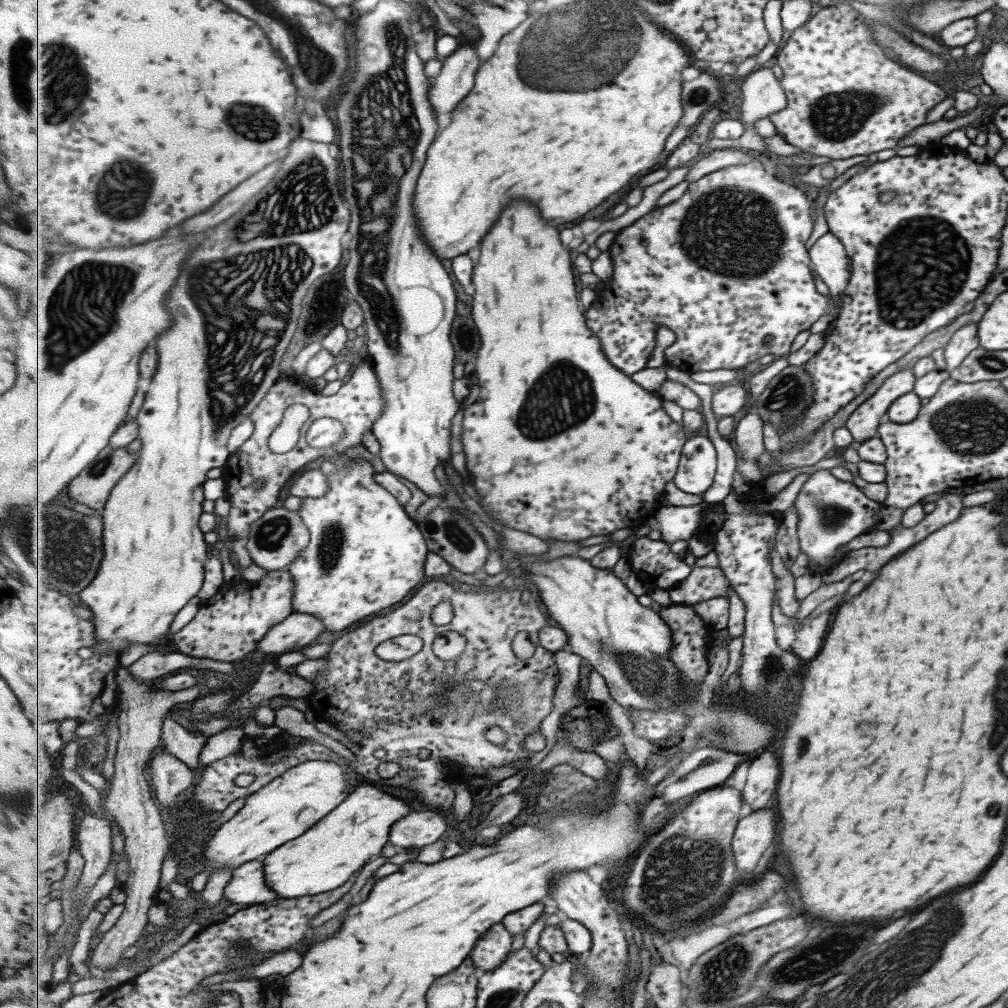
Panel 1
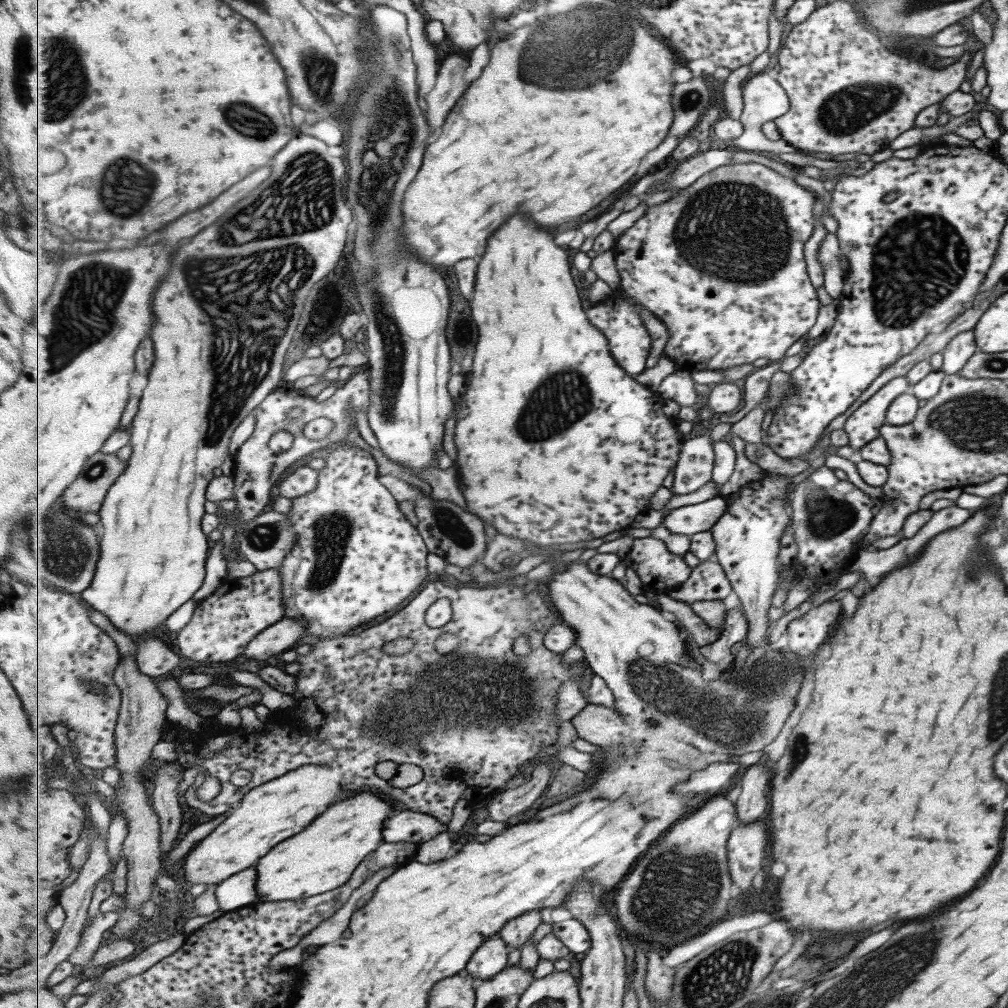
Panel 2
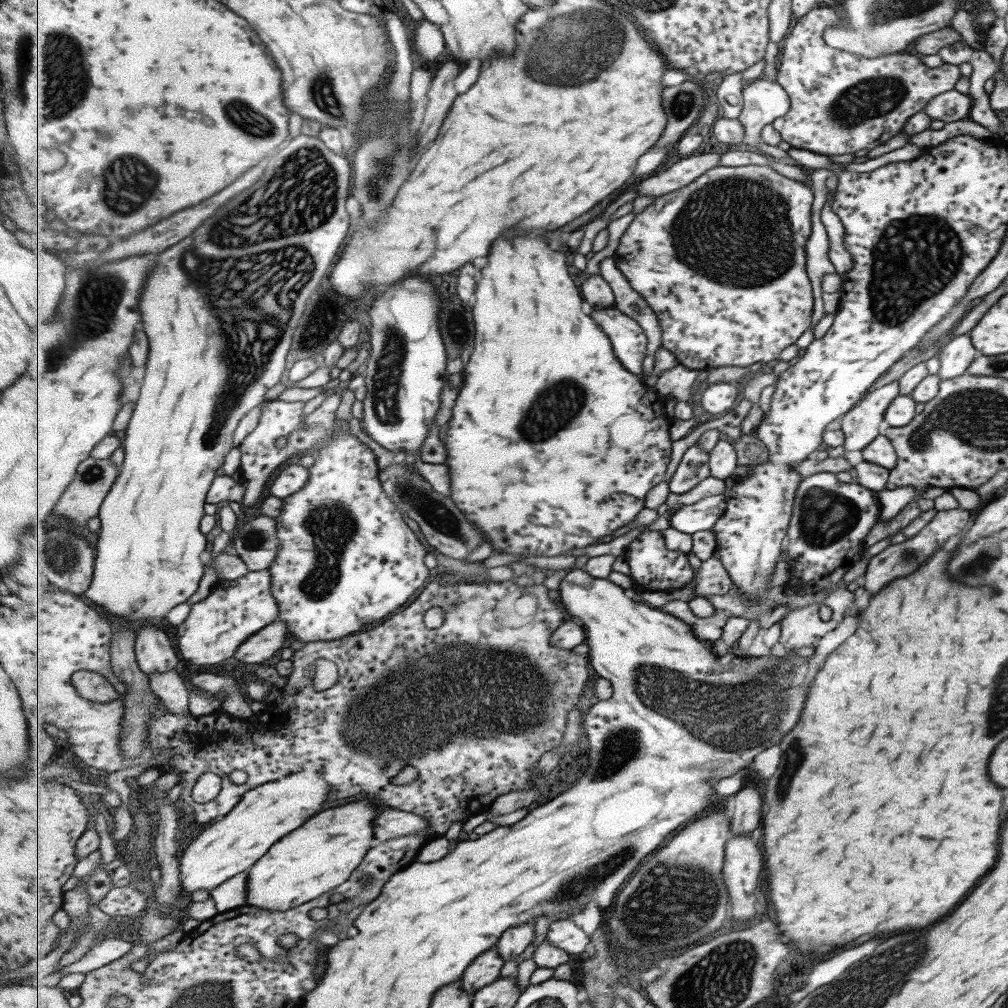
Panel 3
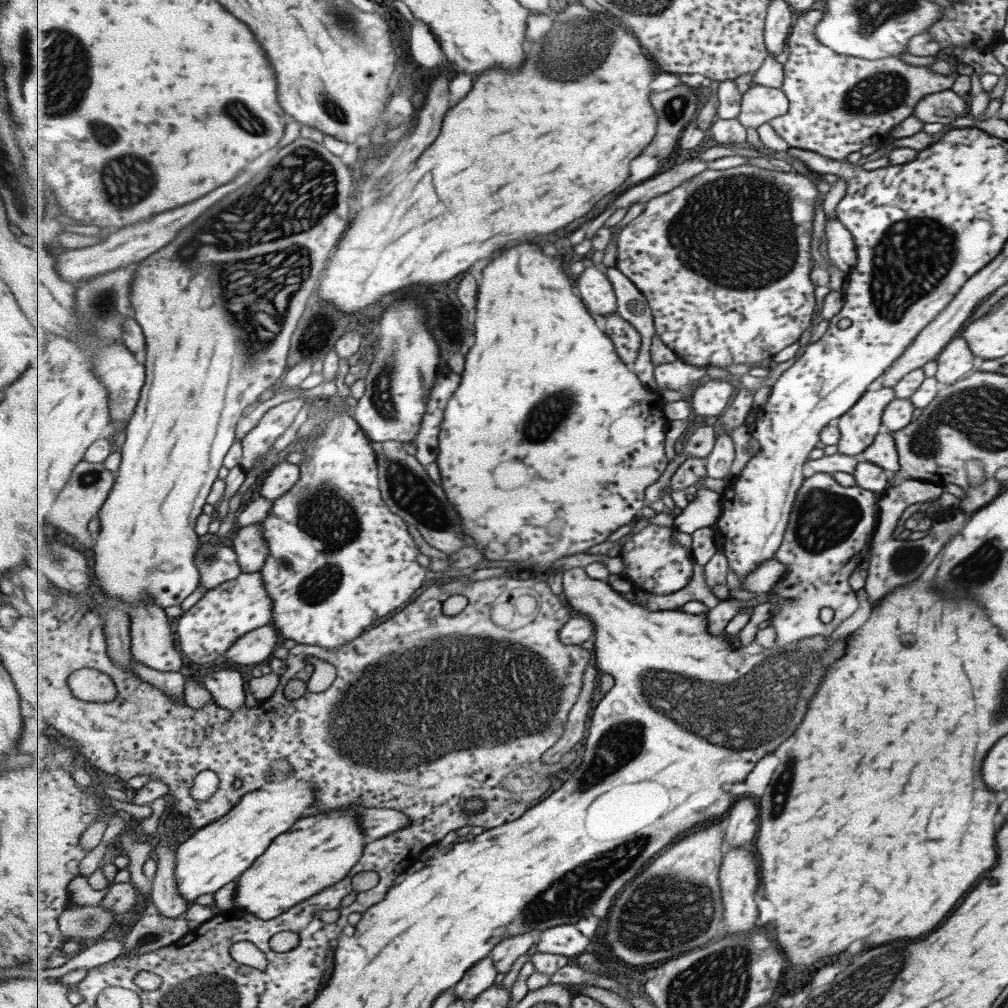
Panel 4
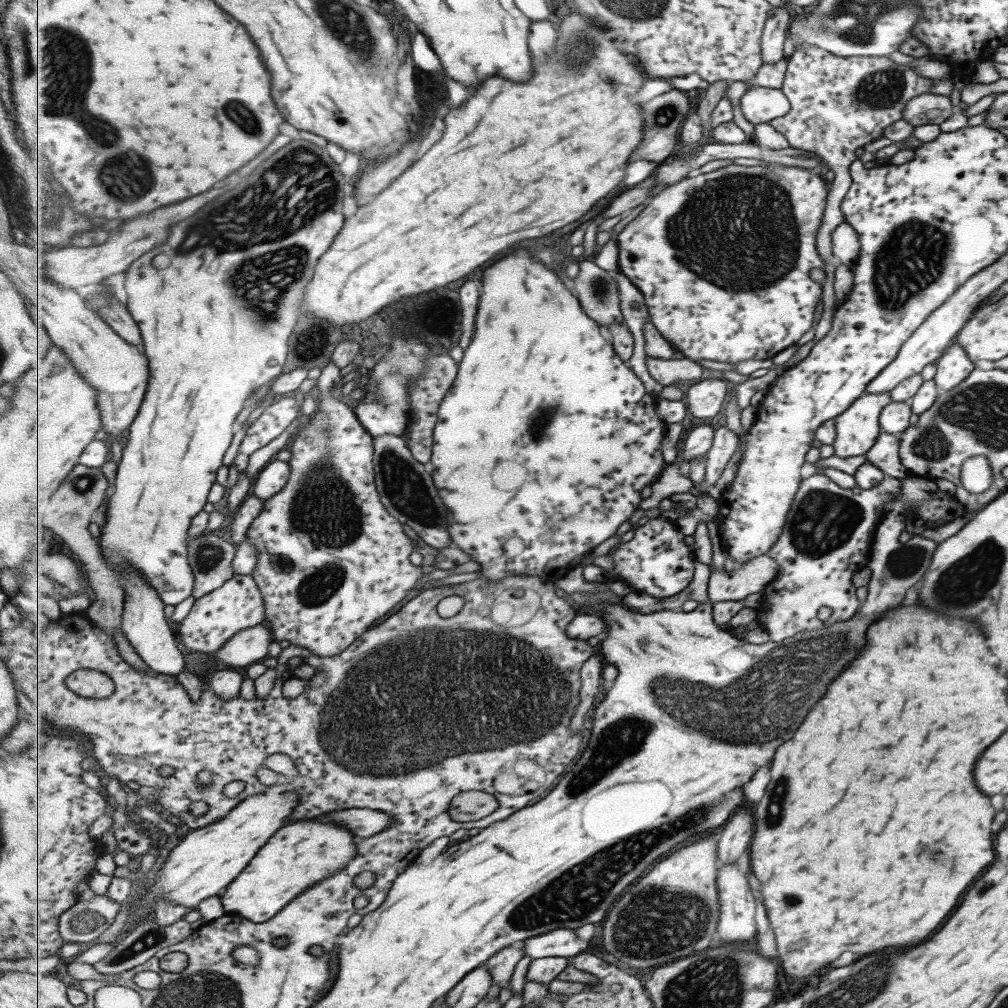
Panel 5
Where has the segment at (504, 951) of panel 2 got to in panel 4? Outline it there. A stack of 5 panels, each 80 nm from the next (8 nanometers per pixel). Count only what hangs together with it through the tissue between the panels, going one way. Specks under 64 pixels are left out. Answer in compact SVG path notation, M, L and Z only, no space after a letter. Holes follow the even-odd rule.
M489 956L479 963L475 963L473 968L467 970L467 974L453 986L453 992L463 1002L472 1005L477 997L481 996L485 989L491 988L495 984L499 971L494 965L494 960Z

